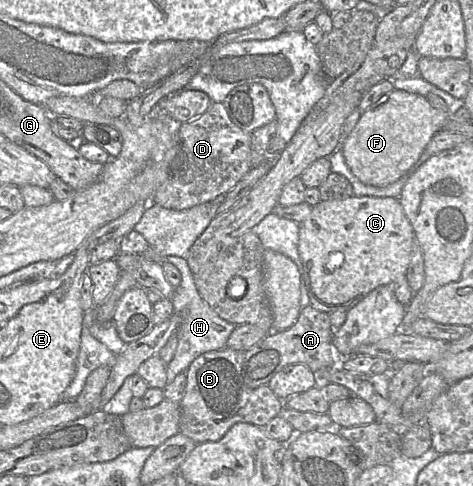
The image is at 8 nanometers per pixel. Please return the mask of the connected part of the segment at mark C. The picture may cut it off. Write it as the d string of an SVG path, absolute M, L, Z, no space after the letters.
M353 195L345 199L321 200L312 206L310 215L299 225L298 253L304 267L310 305L328 314L348 312L375 288L406 275L416 243L415 231L399 198Z

